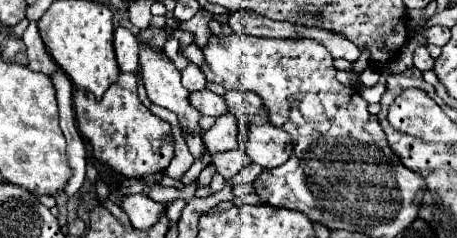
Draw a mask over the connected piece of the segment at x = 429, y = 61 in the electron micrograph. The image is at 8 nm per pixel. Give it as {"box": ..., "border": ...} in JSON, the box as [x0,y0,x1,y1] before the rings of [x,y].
{"box":[414,46,436,72],"border":[[[420,46],[420,48],[414,50],[414,66],[416,66],[420,72],[432,70],[432,68],[434,68],[434,62],[436,62],[436,60],[430,56],[430,52],[428,52],[424,46]]]}

